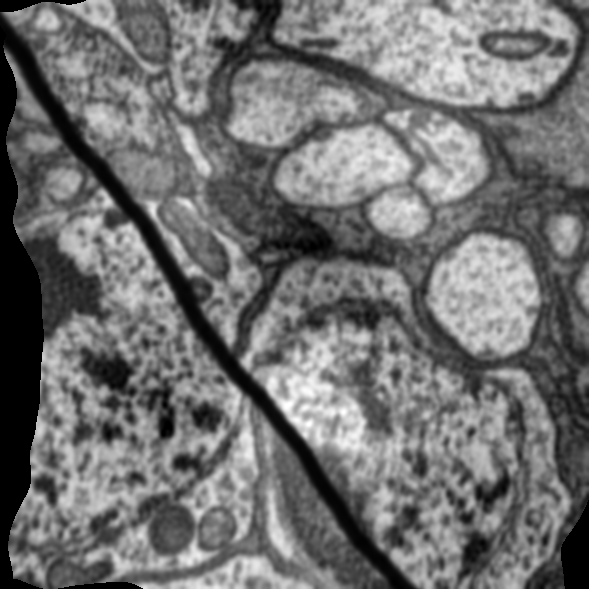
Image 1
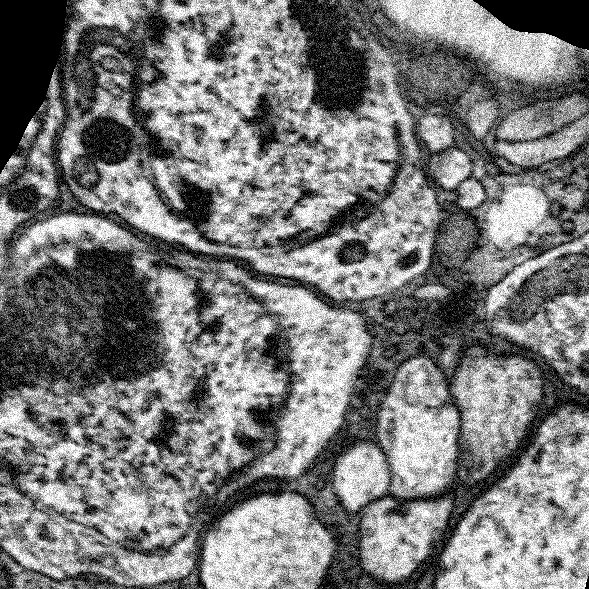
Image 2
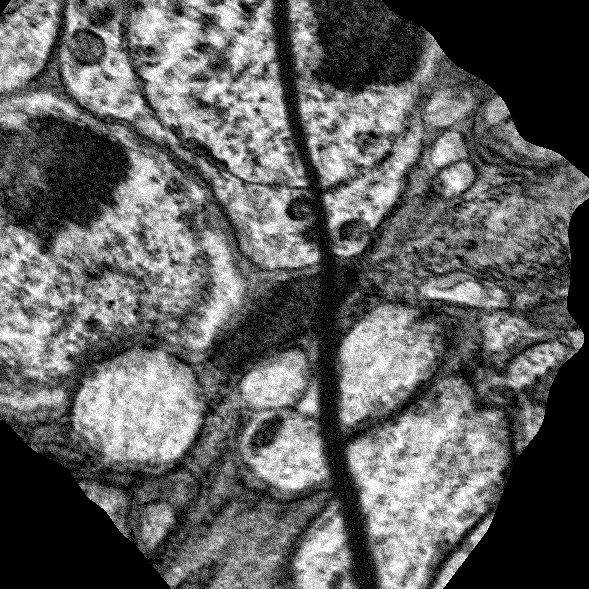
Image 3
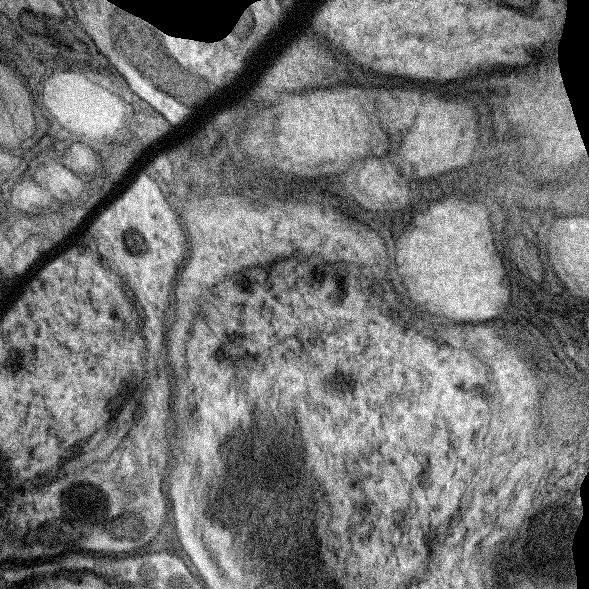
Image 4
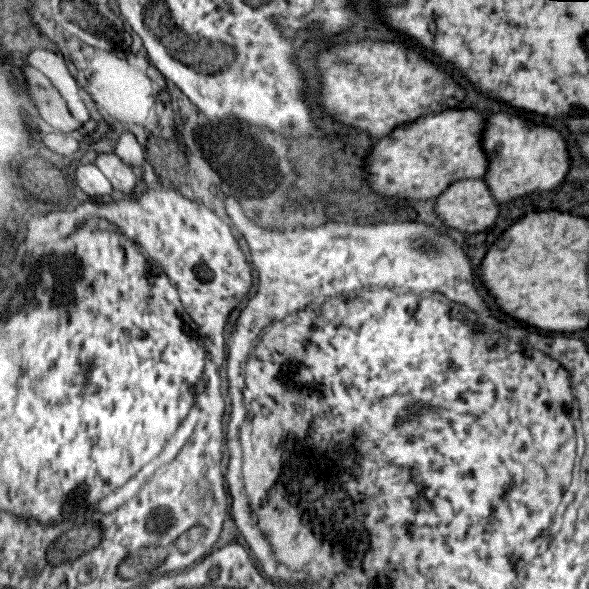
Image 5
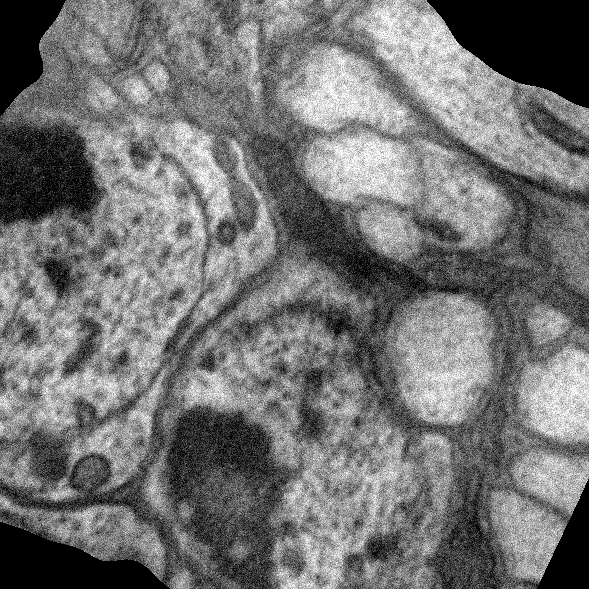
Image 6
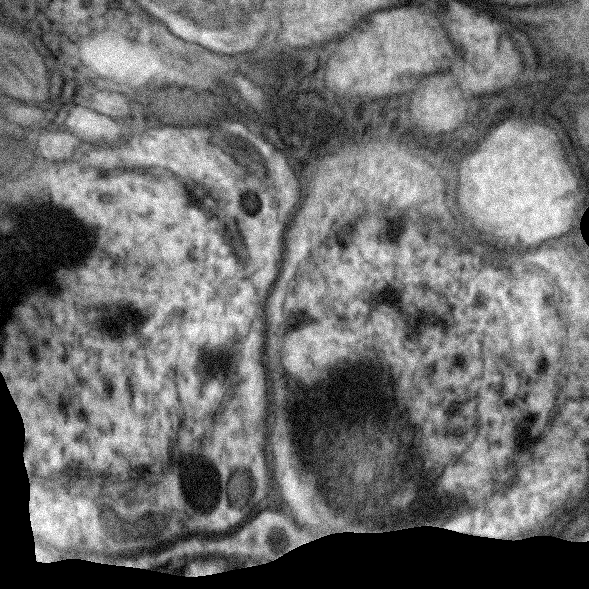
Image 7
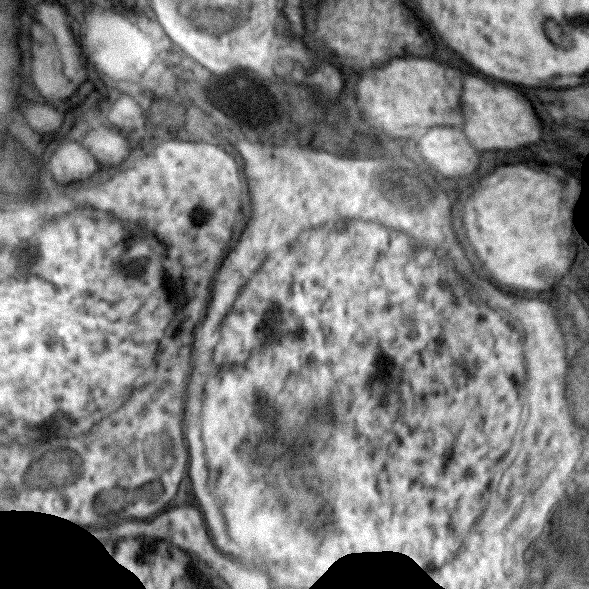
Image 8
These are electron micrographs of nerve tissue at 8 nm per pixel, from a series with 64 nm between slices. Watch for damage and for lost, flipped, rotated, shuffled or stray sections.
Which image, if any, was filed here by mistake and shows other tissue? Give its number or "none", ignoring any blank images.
none

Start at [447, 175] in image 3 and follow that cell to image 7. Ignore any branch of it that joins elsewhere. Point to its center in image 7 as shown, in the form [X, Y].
[108, 102]

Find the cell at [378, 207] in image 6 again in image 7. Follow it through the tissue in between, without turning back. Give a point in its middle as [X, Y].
[439, 103]

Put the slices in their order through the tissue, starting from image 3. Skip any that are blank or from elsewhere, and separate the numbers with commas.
3, 6, 1, 7, 2, 4, 5, 8

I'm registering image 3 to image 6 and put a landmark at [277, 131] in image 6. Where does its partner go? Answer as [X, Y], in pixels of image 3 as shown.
[352, 302]

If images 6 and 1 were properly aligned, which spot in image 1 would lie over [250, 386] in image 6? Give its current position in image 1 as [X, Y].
[303, 412]

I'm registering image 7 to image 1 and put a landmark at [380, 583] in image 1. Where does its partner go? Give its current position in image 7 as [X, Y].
[396, 514]

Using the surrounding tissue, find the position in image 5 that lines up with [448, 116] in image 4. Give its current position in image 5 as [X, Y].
[529, 145]

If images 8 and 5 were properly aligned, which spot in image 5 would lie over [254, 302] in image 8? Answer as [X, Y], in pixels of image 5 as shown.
[269, 354]

